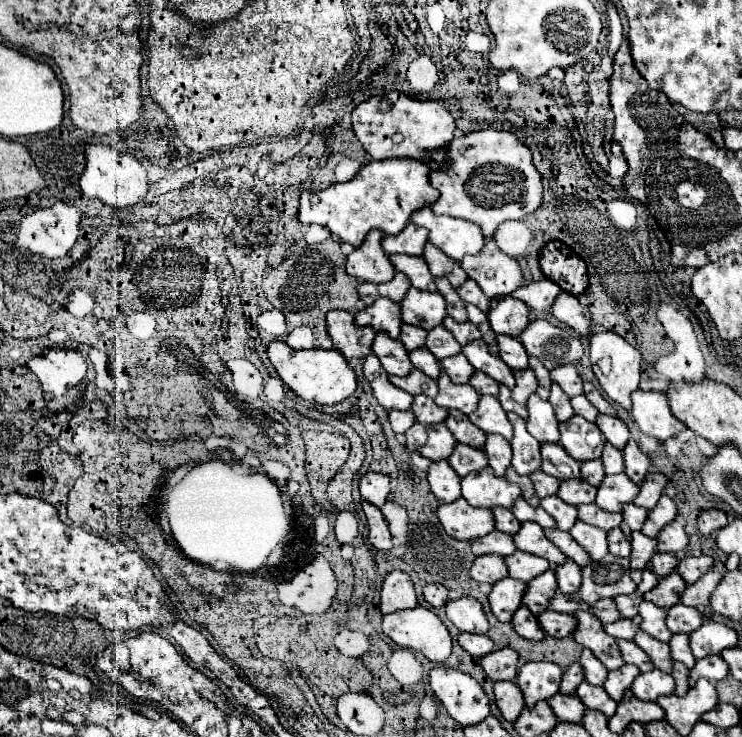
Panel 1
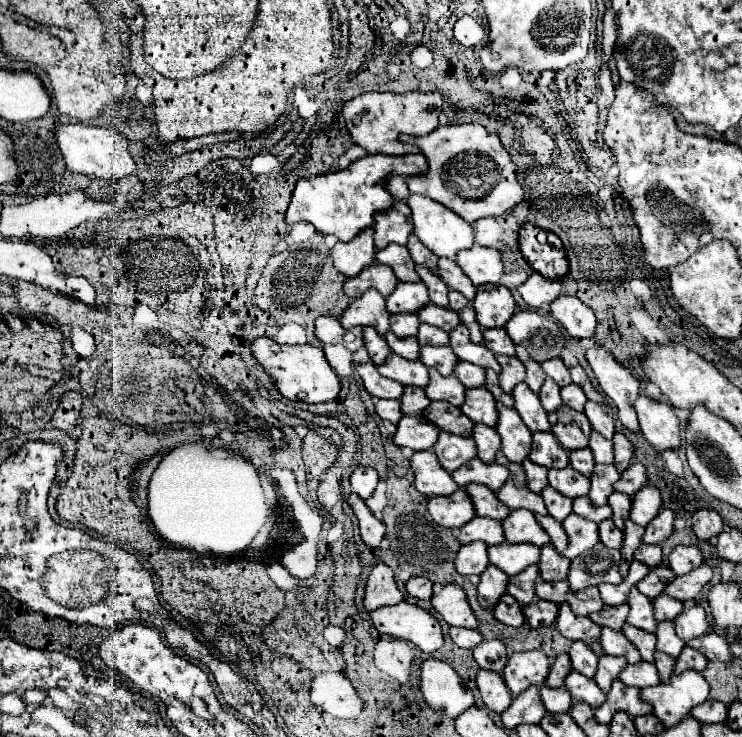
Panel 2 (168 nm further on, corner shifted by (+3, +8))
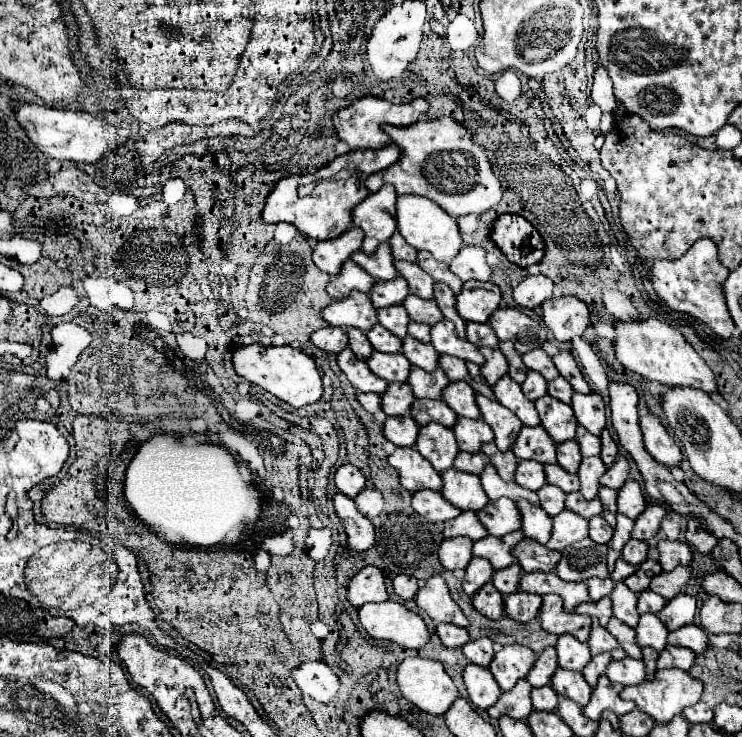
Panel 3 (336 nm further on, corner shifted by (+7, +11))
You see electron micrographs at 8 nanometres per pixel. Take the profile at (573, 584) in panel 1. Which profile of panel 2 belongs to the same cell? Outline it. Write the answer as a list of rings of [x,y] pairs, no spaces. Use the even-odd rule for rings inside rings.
[[[552,543],[542,547],[542,559],[540,559],[540,577],[544,581],[564,581],[568,577],[570,559],[560,555]]]

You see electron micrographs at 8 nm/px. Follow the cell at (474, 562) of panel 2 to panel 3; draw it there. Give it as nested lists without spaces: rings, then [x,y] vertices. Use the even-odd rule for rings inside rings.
[[[444,538],[438,550],[440,564],[446,570],[464,570],[468,566],[468,560],[472,558],[472,540],[468,538]]]

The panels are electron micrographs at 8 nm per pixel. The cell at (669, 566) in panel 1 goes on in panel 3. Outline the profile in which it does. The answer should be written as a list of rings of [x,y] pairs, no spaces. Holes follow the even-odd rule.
[[[628,540],[628,544],[622,550],[622,558],[634,566],[642,564],[646,560],[646,554],[648,554],[648,546],[646,542],[640,542],[640,540]]]

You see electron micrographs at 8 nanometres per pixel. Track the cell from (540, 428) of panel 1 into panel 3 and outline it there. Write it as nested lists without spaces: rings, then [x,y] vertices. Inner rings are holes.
[[[508,374],[504,378],[500,378],[492,386],[492,392],[494,392],[496,400],[502,406],[506,406],[508,410],[512,410],[522,420],[522,424],[526,424],[526,426],[538,426],[540,424],[540,418],[538,418],[538,412],[534,408],[534,402],[530,402],[522,394],[520,384],[516,384]]]

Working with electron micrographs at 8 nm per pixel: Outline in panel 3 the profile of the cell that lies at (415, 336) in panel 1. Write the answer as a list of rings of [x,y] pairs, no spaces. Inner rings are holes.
[[[402,306],[380,308],[378,310],[378,322],[398,338],[404,338],[408,334],[406,326],[408,326],[410,318],[408,318],[408,314],[406,314],[406,310]]]

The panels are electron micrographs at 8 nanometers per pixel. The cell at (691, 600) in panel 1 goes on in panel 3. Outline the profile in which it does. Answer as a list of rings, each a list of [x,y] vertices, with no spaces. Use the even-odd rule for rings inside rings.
[[[678,566],[672,572],[662,572],[662,574],[654,576],[652,582],[650,582],[650,590],[664,596],[666,600],[670,600],[672,596],[684,592],[684,586],[686,586],[688,578],[690,578],[690,568],[688,566]]]

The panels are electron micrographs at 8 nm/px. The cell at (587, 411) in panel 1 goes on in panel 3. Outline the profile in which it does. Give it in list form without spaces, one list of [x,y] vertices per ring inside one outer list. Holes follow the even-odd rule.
[[[562,376],[554,378],[552,382],[548,382],[548,394],[550,394],[552,398],[556,398],[556,400],[562,400],[564,404],[570,404],[572,392],[574,392],[572,386],[570,386]]]

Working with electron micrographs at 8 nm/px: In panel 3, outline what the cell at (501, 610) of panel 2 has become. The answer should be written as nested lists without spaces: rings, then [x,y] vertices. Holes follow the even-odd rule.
[[[492,582],[484,584],[474,596],[472,596],[472,606],[486,618],[498,620],[500,614],[504,614],[504,598],[496,588],[492,588]]]

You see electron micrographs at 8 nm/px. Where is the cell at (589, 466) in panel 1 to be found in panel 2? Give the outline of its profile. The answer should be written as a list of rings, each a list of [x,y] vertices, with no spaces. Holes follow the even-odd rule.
[[[586,447],[586,449],[576,449],[576,451],[570,453],[570,465],[572,465],[576,471],[580,471],[582,475],[590,477],[596,463],[594,463],[594,459],[592,459],[592,451],[588,451],[588,447]]]

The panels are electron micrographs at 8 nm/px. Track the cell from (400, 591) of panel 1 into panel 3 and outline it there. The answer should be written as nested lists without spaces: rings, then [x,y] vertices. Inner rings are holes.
[[[366,566],[348,582],[348,602],[354,608],[360,608],[366,602],[384,602],[388,592],[384,586],[384,576],[376,566]]]

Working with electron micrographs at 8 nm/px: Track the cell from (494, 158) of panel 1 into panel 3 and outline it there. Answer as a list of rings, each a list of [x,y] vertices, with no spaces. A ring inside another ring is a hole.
[[[440,116],[436,120],[418,120],[406,128],[382,124],[382,130],[400,148],[400,158],[386,170],[368,176],[368,192],[378,192],[382,184],[392,184],[398,196],[426,196],[434,200],[452,218],[466,214],[482,214],[500,202],[502,186],[494,176],[484,150],[472,144],[466,128],[454,122],[450,116]]]

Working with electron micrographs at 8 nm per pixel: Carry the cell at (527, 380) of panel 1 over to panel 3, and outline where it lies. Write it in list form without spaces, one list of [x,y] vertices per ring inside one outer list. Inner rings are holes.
[[[480,348],[480,352],[486,358],[486,362],[480,366],[480,372],[486,378],[486,382],[492,386],[492,384],[496,384],[496,380],[500,380],[504,374],[508,374],[508,362],[504,360],[504,354],[500,350]]]

